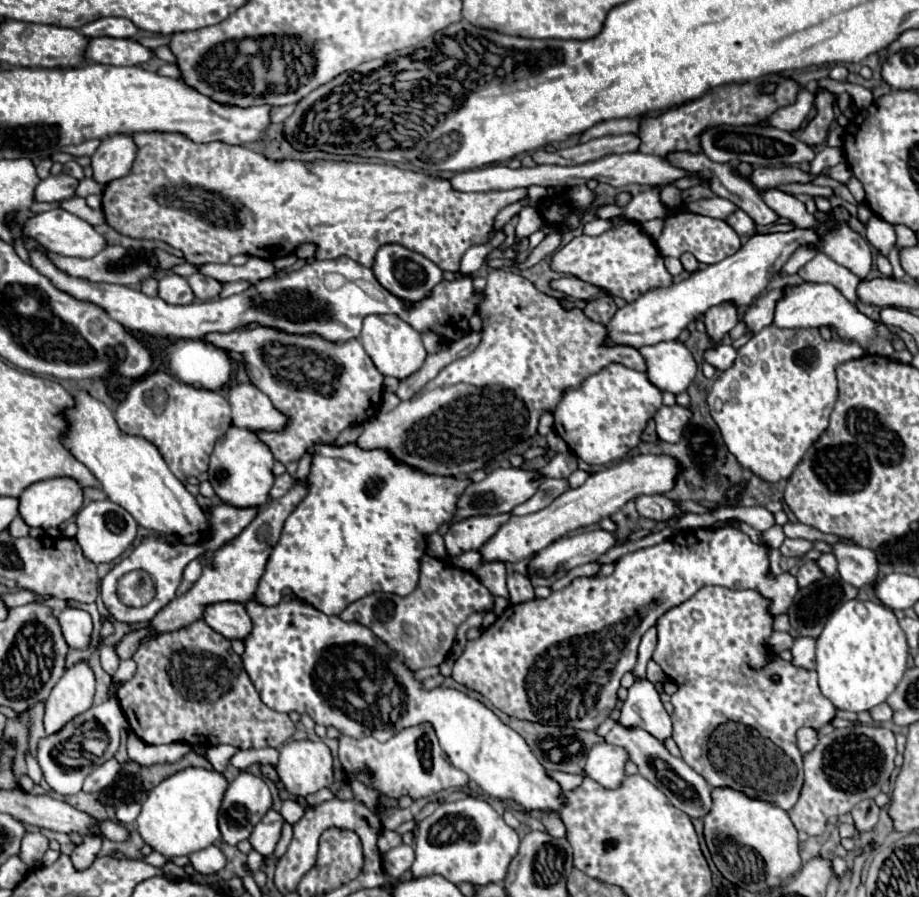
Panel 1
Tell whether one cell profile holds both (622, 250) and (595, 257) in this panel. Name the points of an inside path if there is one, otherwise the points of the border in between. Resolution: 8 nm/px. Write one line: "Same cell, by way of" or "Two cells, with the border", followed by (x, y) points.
Same cell, by way of (602, 259)

